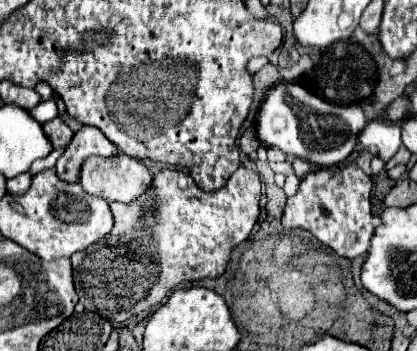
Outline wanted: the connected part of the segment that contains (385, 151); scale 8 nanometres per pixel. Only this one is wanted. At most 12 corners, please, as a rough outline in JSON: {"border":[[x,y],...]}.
{"border":[[373,120],[359,142],[387,162],[401,146],[401,128]]}

